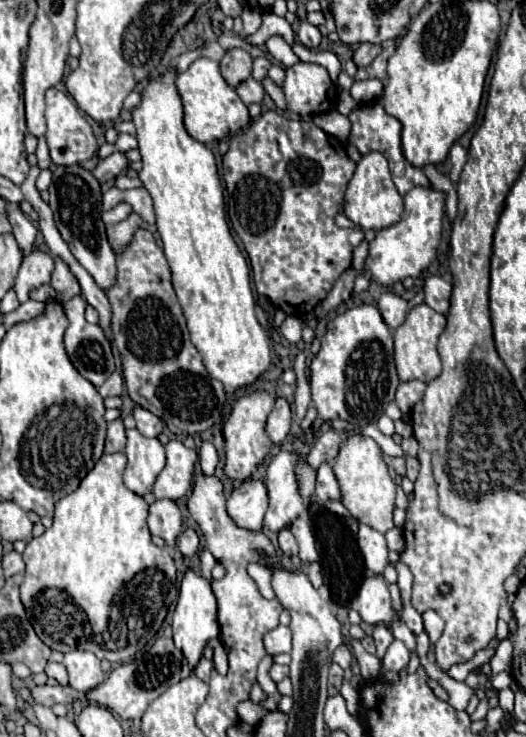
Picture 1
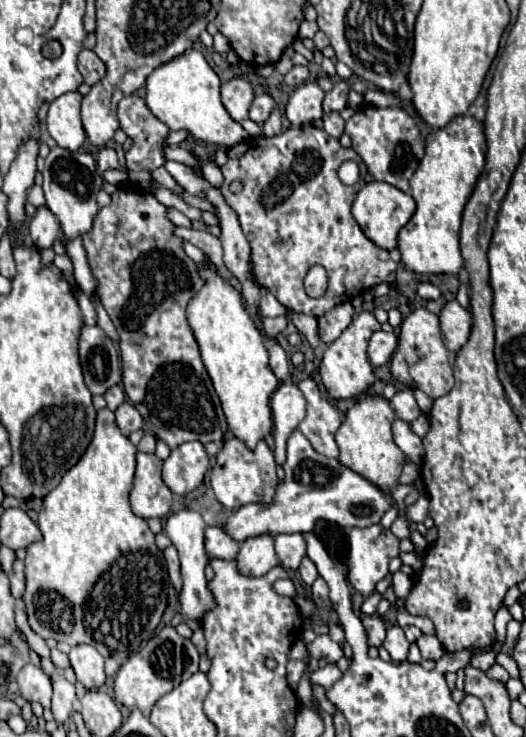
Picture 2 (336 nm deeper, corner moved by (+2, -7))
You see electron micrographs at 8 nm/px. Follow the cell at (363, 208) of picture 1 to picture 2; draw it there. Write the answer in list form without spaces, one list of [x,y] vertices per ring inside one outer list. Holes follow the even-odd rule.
[[[369,182],[357,194],[351,210],[353,210],[357,224],[361,226],[363,234],[373,244],[377,244],[379,248],[385,248],[385,250],[393,250],[393,248],[397,248],[399,230],[409,222],[409,218],[415,212],[415,200],[411,198],[411,194],[405,194],[403,190],[399,190],[387,182]]]

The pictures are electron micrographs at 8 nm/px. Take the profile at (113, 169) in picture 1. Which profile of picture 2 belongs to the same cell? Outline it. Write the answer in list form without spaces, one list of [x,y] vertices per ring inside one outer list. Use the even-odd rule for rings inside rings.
[[[125,96],[117,108],[119,128],[133,138],[133,146],[127,152],[129,170],[155,170],[167,162],[163,154],[163,142],[171,130],[159,122],[139,96]]]

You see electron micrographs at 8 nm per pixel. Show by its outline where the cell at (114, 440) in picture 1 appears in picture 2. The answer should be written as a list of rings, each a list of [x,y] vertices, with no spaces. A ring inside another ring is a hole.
[[[123,402],[117,410],[115,410],[115,418],[117,418],[117,424],[119,424],[119,430],[129,436],[131,432],[139,430],[143,426],[143,420],[141,420],[141,414],[135,410],[135,406],[131,406],[129,402]]]

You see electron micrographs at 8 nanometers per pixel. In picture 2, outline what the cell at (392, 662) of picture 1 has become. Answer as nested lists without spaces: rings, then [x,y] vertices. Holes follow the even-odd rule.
[[[391,626],[387,630],[387,638],[383,642],[385,650],[391,654],[393,662],[405,662],[407,660],[407,652],[409,652],[409,642],[403,634],[403,628],[399,626]]]

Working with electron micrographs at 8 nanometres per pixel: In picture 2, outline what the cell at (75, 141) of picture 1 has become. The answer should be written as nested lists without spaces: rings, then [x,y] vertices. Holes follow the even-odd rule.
[[[67,92],[59,98],[55,98],[49,104],[47,112],[47,130],[51,138],[71,152],[79,150],[85,142],[85,130],[79,118],[79,106],[81,106],[81,94],[79,92]]]

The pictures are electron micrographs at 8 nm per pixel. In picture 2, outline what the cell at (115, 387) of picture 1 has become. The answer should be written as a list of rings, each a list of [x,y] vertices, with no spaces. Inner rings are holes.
[[[113,386],[113,388],[109,388],[109,390],[103,394],[103,398],[107,400],[107,408],[109,408],[109,410],[117,410],[117,406],[125,402],[125,392],[123,392],[121,386]]]

